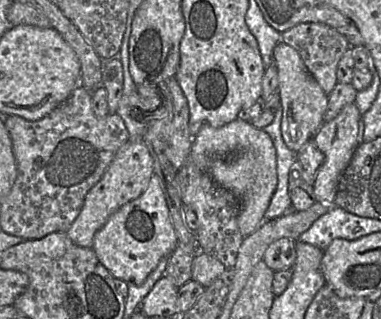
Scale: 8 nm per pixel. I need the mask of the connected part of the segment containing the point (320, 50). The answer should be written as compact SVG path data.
M306 22L295 25L281 33L281 42L297 50L310 74L319 83L326 94L330 94L338 83L337 65L344 53L351 47L346 37L335 28L318 22Z

